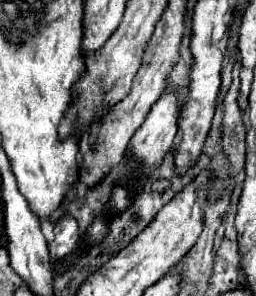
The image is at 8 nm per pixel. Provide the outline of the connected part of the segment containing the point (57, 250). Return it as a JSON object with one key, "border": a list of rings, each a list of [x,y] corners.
{"border":[[[64,215],[56,221],[54,227],[54,241],[48,241],[48,251],[50,251],[50,261],[58,261],[66,255],[70,255],[80,241],[80,231],[78,231],[78,221],[70,215]]]}

